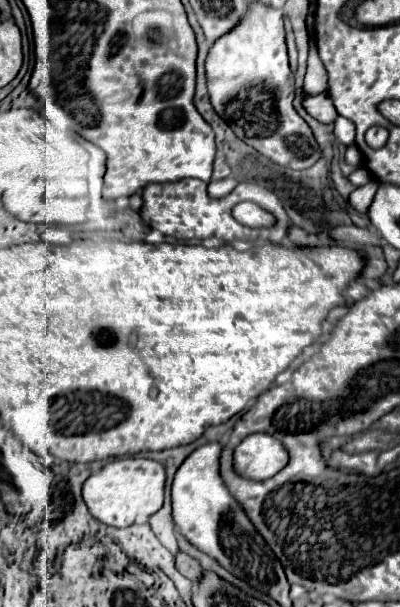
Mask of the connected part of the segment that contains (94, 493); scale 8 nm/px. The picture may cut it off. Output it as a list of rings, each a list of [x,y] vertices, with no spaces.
[[[124,456],[108,462],[84,482],[84,502],[96,520],[114,528],[128,528],[138,516],[152,516],[162,508],[164,480],[166,472],[160,462]]]

